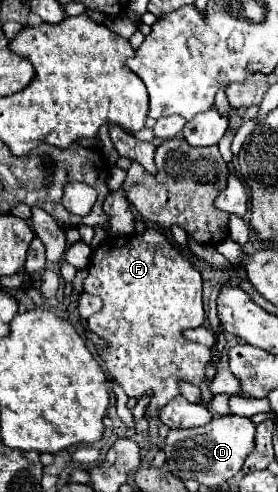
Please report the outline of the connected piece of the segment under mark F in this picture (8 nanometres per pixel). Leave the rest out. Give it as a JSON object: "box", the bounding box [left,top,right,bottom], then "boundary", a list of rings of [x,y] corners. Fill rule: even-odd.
{"box":[84,228,210,410],"boundary":[[[148,228],[142,234],[132,236],[112,236],[106,238],[92,254],[88,266],[88,278],[84,282],[84,292],[96,294],[102,298],[104,306],[98,314],[86,320],[88,328],[102,336],[108,342],[108,348],[100,352],[100,358],[106,364],[106,370],[122,384],[124,392],[130,398],[140,398],[146,390],[152,390],[154,396],[150,400],[148,410],[160,410],[172,398],[180,394],[178,382],[186,380],[198,386],[204,378],[204,364],[210,360],[210,348],[190,342],[182,336],[188,328],[198,328],[204,322],[202,308],[202,276],[196,266],[186,258],[186,254],[172,244],[156,228]]]}

